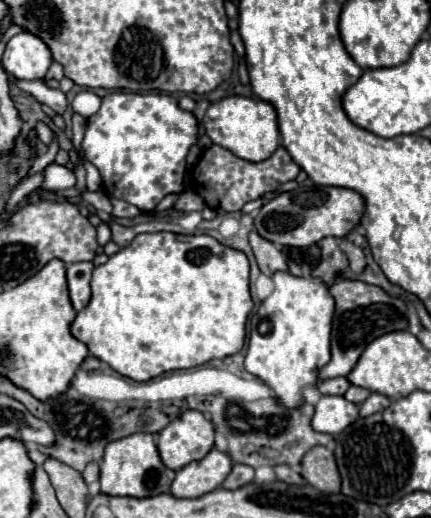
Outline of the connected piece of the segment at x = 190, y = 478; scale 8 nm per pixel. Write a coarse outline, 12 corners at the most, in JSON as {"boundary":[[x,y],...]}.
{"boundary":[[213,448],[177,470],[175,498],[203,496],[221,486],[233,462]]}

